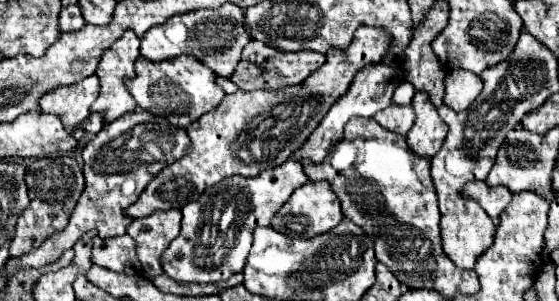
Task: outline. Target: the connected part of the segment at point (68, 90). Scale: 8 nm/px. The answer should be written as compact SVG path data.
M92 74L76 84L58 86L58 88L46 92L42 96L42 100L38 100L38 106L46 114L60 116L60 120L66 124L66 128L70 128L74 132L74 136L82 138L84 132L74 130L74 128L76 128L76 124L80 124L82 120L86 120L90 116L90 106L98 98L98 92L100 92L98 76Z

